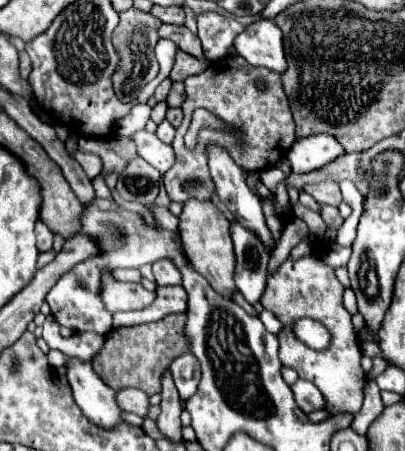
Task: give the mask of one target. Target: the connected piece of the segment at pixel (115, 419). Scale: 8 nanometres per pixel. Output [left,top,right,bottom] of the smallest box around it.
[65,358,121,428]

